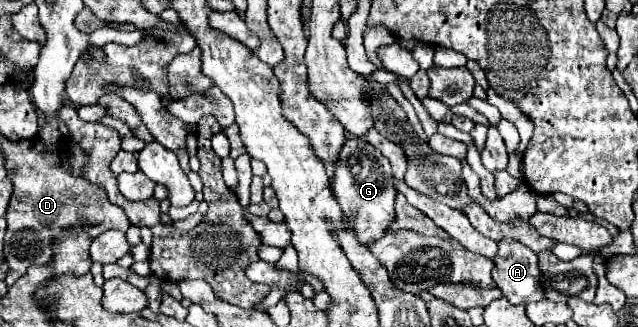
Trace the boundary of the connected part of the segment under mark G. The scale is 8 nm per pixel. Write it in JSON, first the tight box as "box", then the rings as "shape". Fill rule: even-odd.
{"box":[332,139,394,245],"shape":[[[348,139],[340,151],[340,159],[332,169],[332,191],[348,219],[350,231],[362,245],[370,245],[380,239],[392,225],[394,219],[394,175],[388,167],[388,159],[380,155],[370,143],[362,139]]]}

